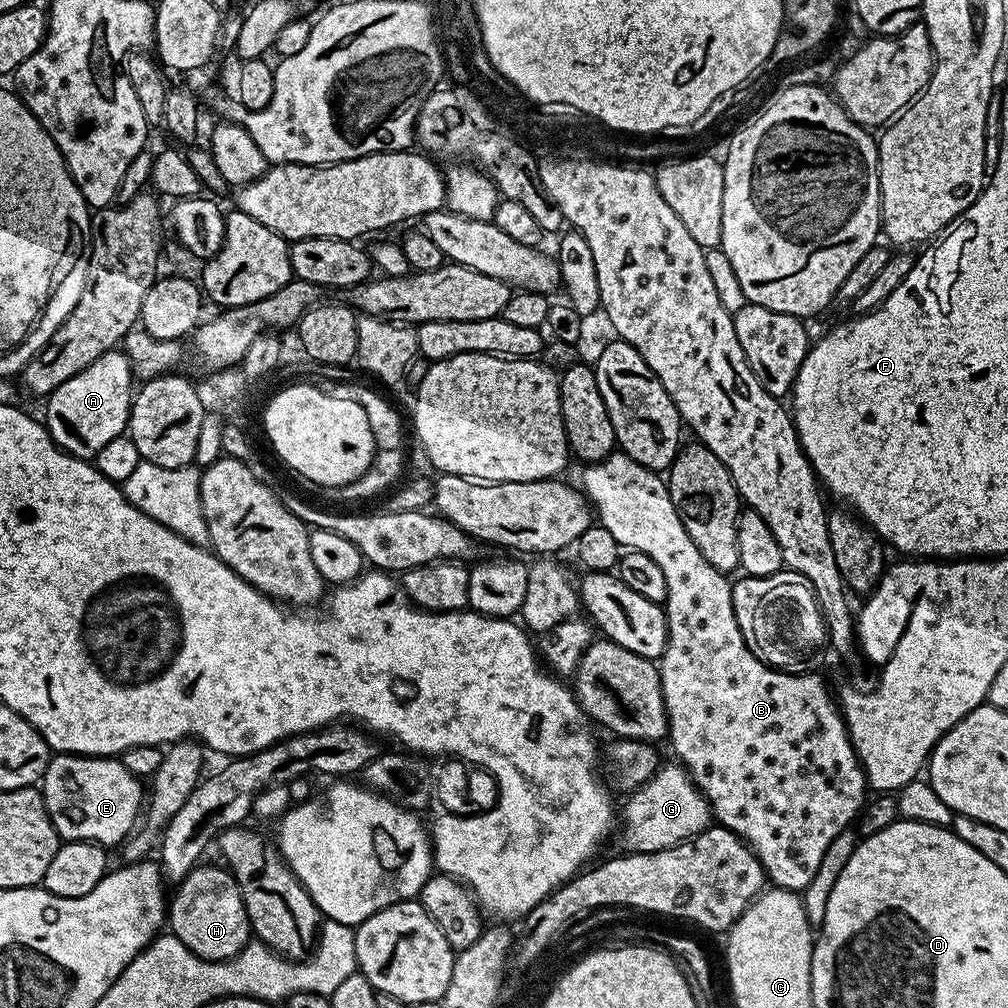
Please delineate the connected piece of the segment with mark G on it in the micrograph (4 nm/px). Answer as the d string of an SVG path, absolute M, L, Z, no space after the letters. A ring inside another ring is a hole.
M663 763L647 783L629 795L622 812L620 840L623 851L654 853L670 849L685 840L693 840L713 823L708 799L698 790L687 769L679 763L671 763Z

